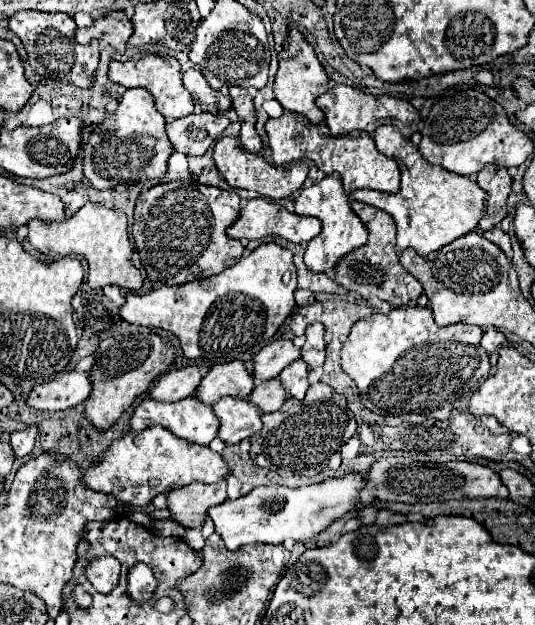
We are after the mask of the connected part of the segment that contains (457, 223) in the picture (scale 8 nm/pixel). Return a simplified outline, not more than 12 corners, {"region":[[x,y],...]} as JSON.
{"region":[[394,125],[374,131],[400,191],[348,197],[394,217],[400,251],[476,229],[486,191],[428,163]]}

